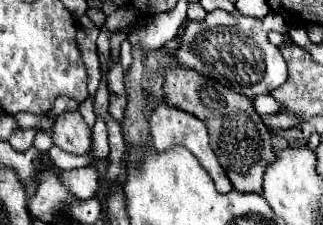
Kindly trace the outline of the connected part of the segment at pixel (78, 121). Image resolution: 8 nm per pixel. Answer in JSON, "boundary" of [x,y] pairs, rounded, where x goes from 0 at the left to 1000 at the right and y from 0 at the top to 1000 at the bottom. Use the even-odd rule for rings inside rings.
{"boundary":[[[201,493],[173,520],[161,569],[167,640],[223,684],[266,684],[279,667],[285,569],[245,493]]]}

